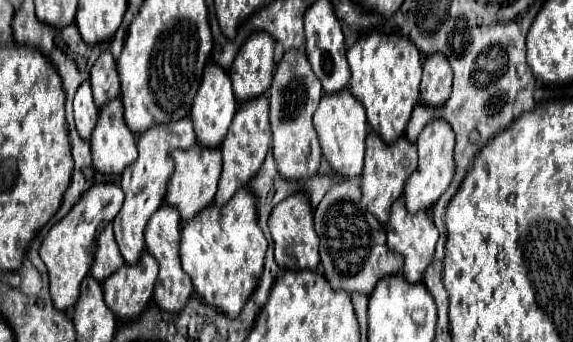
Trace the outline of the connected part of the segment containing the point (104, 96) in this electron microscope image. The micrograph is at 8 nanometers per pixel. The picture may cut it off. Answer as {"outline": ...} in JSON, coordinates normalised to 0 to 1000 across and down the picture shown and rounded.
{"outline":[[[188,146],[175,158],[168,187],[161,193],[157,246],[164,269],[164,304],[171,316],[178,316],[185,298],[209,281],[209,222],[202,205],[202,175]]]}

